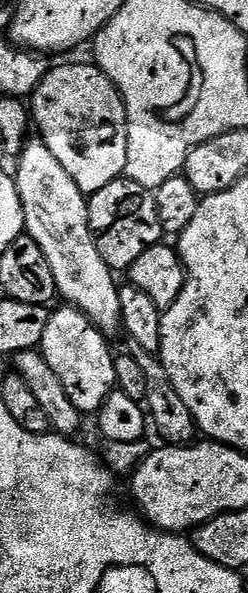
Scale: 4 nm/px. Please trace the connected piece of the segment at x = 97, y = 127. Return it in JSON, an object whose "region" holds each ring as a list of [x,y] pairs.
{"region":[[[97,64],[58,65],[47,72],[32,95],[32,121],[40,139],[87,195],[108,187],[126,172],[128,127],[118,89]]]}

